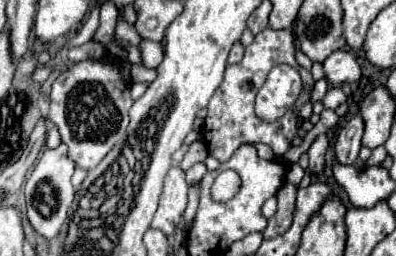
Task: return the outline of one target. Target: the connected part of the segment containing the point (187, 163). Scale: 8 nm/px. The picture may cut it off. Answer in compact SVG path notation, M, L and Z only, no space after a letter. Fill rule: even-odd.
M193 142L193 144L189 146L189 152L185 154L183 162L179 164L179 168L181 168L183 172L187 172L193 164L203 162L207 156L209 156L209 154L207 154L207 150L205 150L205 144L203 144L203 142Z

